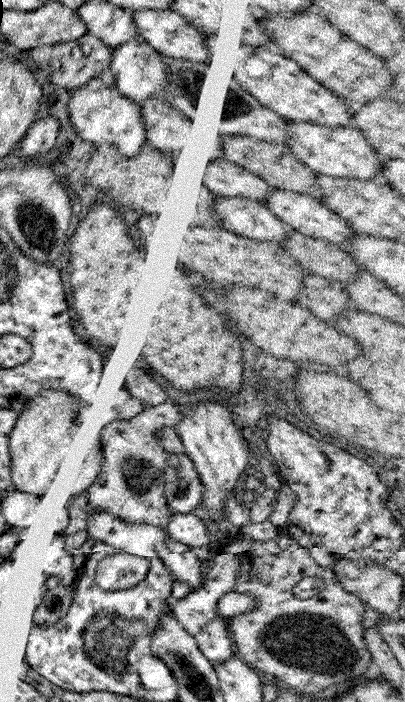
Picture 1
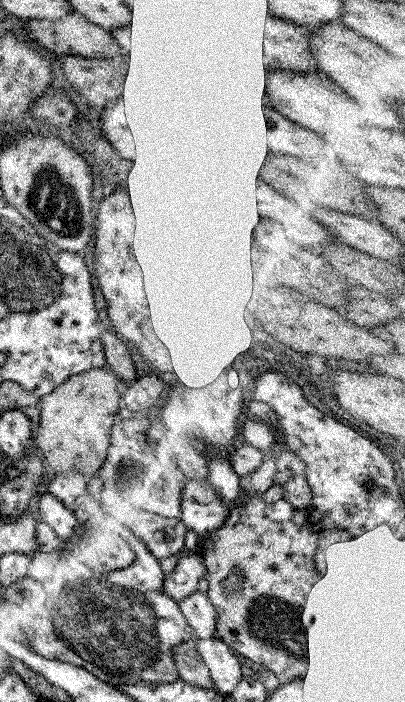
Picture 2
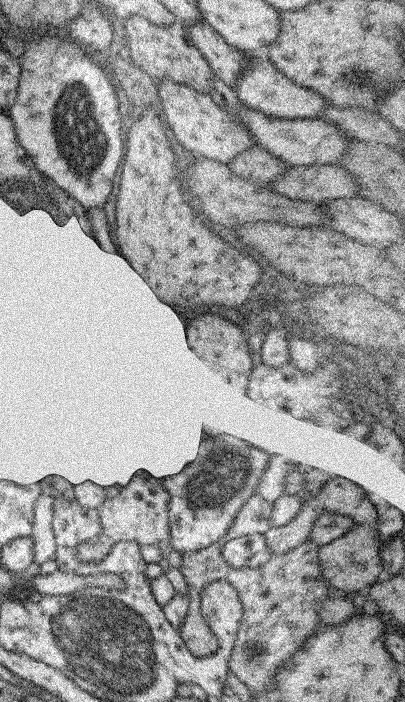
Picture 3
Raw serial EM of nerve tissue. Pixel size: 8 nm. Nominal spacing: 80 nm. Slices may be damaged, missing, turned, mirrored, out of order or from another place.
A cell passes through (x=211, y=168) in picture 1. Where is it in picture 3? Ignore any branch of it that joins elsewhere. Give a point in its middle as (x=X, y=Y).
(x=318, y=183)

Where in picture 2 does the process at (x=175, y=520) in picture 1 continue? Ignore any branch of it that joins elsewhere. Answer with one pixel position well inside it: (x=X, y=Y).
(x=202, y=512)

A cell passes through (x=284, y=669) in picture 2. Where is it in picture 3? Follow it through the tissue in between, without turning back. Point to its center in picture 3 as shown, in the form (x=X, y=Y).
(x=281, y=596)

